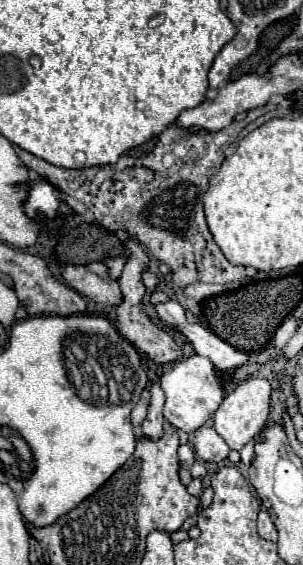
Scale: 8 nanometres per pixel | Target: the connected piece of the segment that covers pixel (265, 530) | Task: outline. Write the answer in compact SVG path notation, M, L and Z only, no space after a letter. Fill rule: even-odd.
M261 510L259 512L259 520L257 520L257 530L259 530L259 536L265 538L265 540L271 540L271 542L277 542L277 528L269 516L267 510Z

